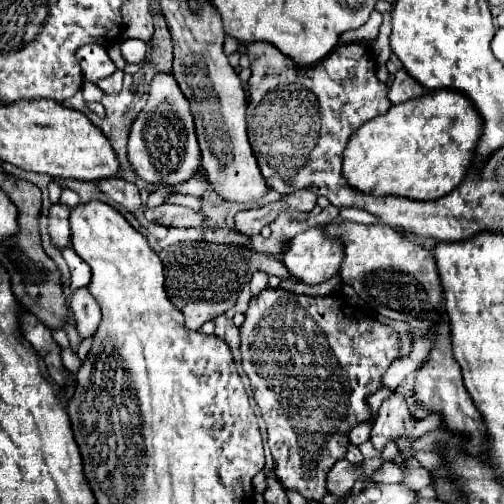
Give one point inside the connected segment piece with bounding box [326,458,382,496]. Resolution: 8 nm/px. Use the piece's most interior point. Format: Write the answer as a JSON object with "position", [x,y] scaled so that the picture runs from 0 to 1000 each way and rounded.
{"position":[677,948]}

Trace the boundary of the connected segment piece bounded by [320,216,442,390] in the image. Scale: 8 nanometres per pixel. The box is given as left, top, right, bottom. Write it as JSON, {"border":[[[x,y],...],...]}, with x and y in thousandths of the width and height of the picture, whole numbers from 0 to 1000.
{"border":[[[667,429],[663,437],[635,444],[635,452],[651,472],[667,472],[683,488],[683,516],[671,536],[679,563],[698,567],[706,583],[750,623],[778,635],[802,635],[821,663],[813,706],[802,714],[782,714],[774,734],[762,742],[758,770],[782,774],[786,762],[833,730],[849,694],[857,690],[849,655],[861,651],[869,635],[869,611],[877,607],[877,563],[869,552],[865,520],[857,504],[821,472],[810,472],[794,456],[766,444],[726,448]]]}

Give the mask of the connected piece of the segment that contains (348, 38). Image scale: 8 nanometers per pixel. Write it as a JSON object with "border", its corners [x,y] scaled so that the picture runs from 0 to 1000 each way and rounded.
{"border":[[[742,20],[738,32],[734,32],[734,40],[730,40],[722,52],[714,52],[714,56],[706,56],[706,60],[698,60],[698,63],[685,63],[675,71],[673,83],[738,83],[738,79],[750,71],[754,48],[758,48],[758,28]]]}

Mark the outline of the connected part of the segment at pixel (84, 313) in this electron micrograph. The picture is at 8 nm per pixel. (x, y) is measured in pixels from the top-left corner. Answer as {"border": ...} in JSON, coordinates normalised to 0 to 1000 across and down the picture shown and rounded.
{"border":[[[155,571],[143,583],[139,611],[151,631],[151,651],[159,671],[175,671],[190,659],[190,647],[198,643],[198,607],[194,599],[175,583],[175,571]]]}

